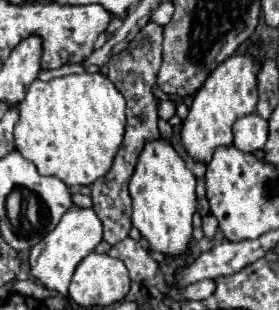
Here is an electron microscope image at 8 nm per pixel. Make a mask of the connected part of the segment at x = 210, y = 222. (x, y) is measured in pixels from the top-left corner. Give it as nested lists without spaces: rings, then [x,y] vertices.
[[[211,214],[206,215],[203,218],[202,230],[205,237],[213,238],[218,230],[217,219]]]

